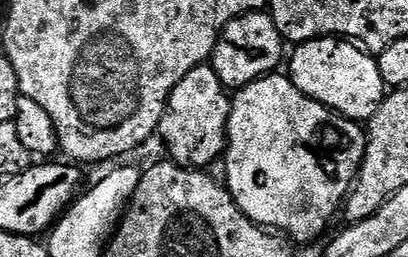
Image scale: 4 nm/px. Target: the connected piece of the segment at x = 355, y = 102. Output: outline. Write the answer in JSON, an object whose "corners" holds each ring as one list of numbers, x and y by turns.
{"corners":[[321,38,308,40,295,49,287,61,287,75,292,84,302,90,312,100,324,104,333,112,357,122,367,122,383,102,386,89,382,74,376,65,376,56,363,47,343,38]]}

